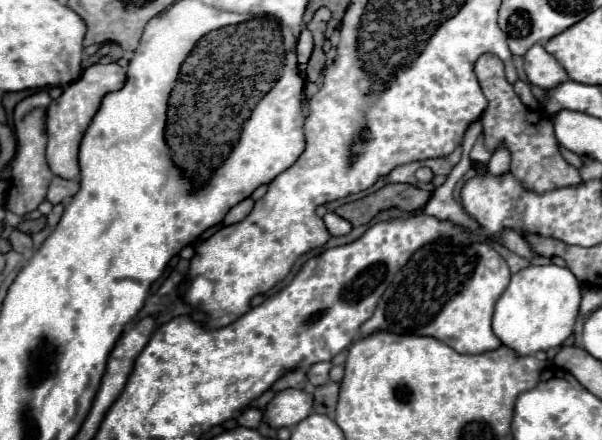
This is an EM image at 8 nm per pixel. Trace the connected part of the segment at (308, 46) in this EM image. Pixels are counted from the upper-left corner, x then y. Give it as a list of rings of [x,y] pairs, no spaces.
[[[304,27],[300,37],[298,37],[298,47],[296,47],[296,53],[298,53],[298,63],[300,65],[306,65],[308,59],[310,59],[310,53],[312,53],[312,33]]]

